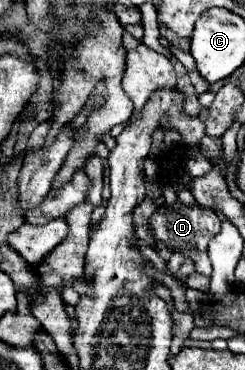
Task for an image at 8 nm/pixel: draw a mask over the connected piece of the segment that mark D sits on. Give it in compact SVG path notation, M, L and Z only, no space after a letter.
M176 201L174 205L162 205L160 209L156 209L156 213L150 217L148 227L152 233L152 239L156 243L164 243L170 251L180 251L184 255L188 255L194 261L194 271L202 273L202 275L210 275L212 265L208 261L208 243L212 237L216 237L220 233L220 219L216 215L216 211L200 207L196 203L196 207L186 207L184 203Z

